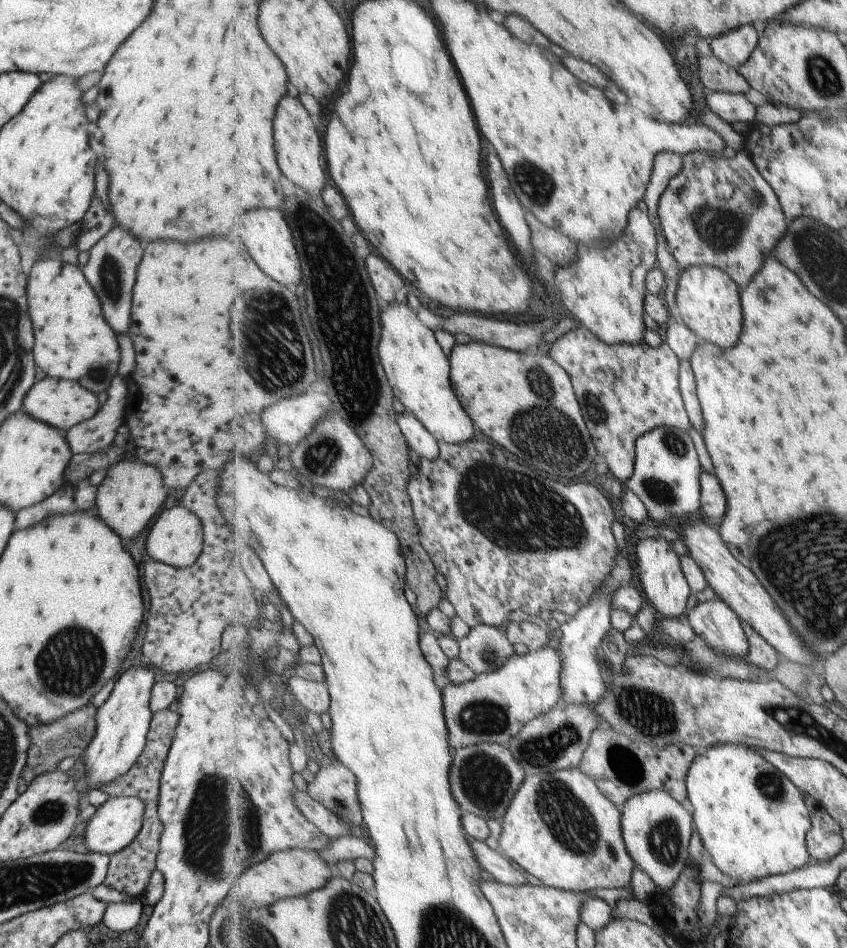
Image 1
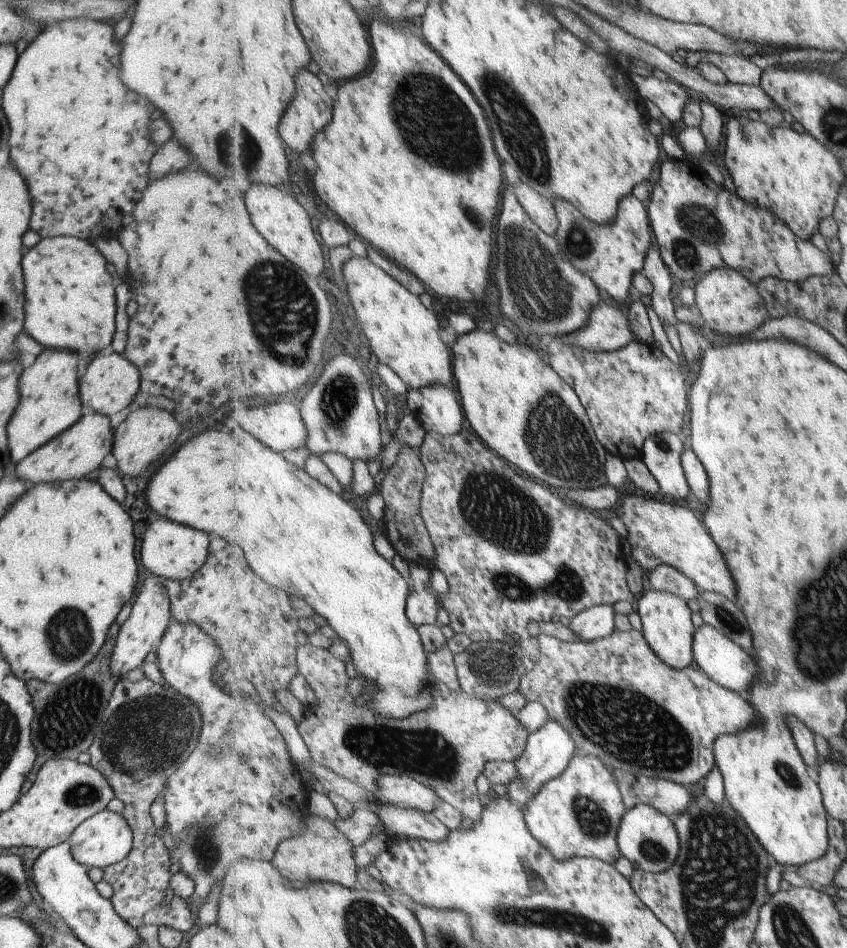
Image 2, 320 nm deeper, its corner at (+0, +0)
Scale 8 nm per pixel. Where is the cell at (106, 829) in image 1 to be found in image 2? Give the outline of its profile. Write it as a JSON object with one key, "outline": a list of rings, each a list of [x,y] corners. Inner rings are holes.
{"outline":[[[103,809],[99,813],[82,820],[68,836],[71,856],[87,868],[97,866],[105,868],[123,860],[132,845],[132,832],[122,815]]]}

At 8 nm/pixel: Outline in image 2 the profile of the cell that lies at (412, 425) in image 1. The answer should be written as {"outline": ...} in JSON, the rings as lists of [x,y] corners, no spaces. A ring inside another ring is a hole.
{"outline":[[[431,385],[410,390],[408,406],[427,432],[453,436],[464,429],[466,414],[456,386]]]}

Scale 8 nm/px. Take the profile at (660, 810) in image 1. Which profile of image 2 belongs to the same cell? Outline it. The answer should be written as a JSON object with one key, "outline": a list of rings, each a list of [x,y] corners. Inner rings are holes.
{"outline":[[[645,804],[628,809],[623,815],[618,830],[618,845],[634,869],[655,874],[668,871],[675,864],[681,850],[680,836],[674,821],[654,806]]]}

